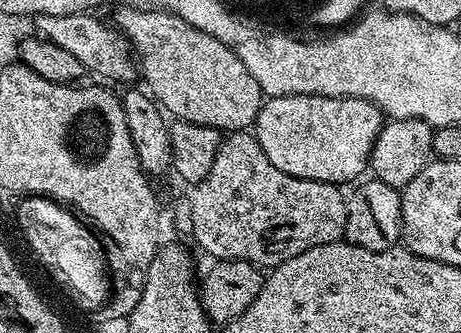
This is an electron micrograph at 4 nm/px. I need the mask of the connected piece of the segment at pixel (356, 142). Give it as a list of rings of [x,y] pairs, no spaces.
[[[286,95],[267,98],[261,105],[260,113],[256,117],[254,136],[262,151],[266,151],[266,159],[270,159],[270,163],[274,163],[278,171],[286,171],[286,175],[294,175],[298,179],[310,179],[344,187],[347,181],[355,182],[365,176],[363,173],[366,173],[372,159],[372,148],[384,124],[386,124],[385,114],[366,99]]]

